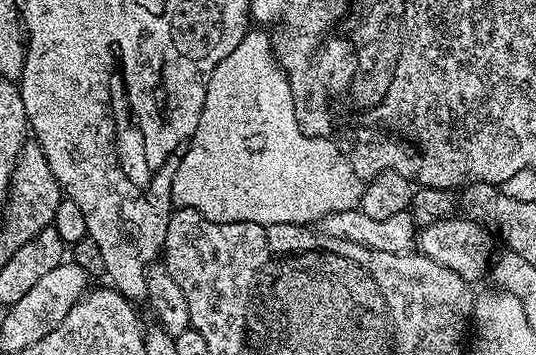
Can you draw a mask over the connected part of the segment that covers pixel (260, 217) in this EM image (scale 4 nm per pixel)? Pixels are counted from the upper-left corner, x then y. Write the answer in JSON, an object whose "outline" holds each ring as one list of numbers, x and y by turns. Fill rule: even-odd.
{"outline":[[249,28,247,35,212,68,212,74,208,80,206,91,206,103,202,107,202,115,198,119,198,127,194,131,188,148,180,154,180,162,176,168,176,174,172,180,172,199,179,208,193,209,202,214,206,219,218,223,234,223,235,221,253,221,259,225,302,225,305,223,317,222,320,218,331,213,341,213,357,208,360,204,362,192,361,178,356,176,353,169,349,169,347,161,343,160,340,151,334,151,330,147,330,141,322,145,321,137,306,135,298,127,298,119,294,115,294,99,290,95,290,83,286,79,283,69,272,54,272,42,269,34,263,28]]}

